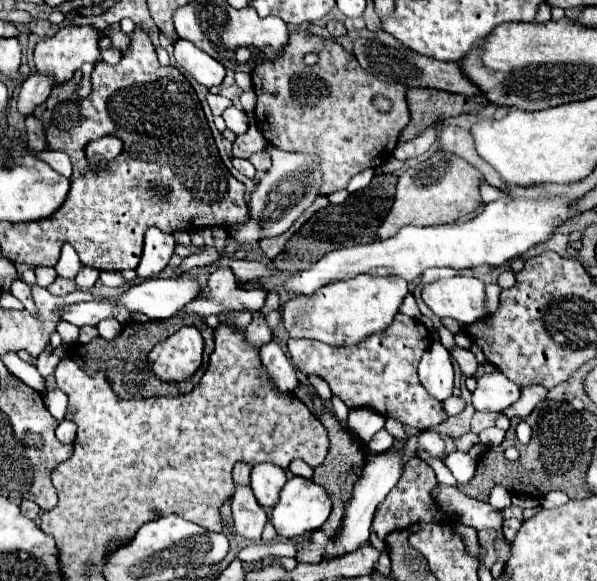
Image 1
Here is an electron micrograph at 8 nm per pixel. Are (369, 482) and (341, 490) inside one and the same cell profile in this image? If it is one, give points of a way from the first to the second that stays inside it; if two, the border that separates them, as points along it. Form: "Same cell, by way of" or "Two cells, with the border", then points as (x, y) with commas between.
Two cells, with the border (329, 537), (340, 528), (340, 519), (342, 519), (344, 514), (344, 505), (351, 499), (352, 487), (360, 478), (367, 458)

